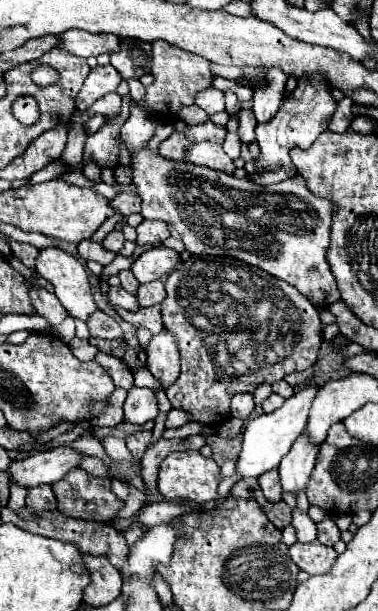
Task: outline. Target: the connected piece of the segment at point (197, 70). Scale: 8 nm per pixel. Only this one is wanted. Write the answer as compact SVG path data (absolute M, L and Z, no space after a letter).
M156 40L152 44L152 66L154 66L154 82L150 86L146 86L146 96L142 102L136 102L136 106L140 110L146 110L150 114L158 114L158 120L162 120L166 114L174 114L178 116L178 112L184 108L184 106L190 106L194 104L198 92L206 90L212 86L212 80L214 80L214 74L210 70L212 62L198 56L198 54L192 54L192 52L186 52L174 44L168 44L164 40Z

